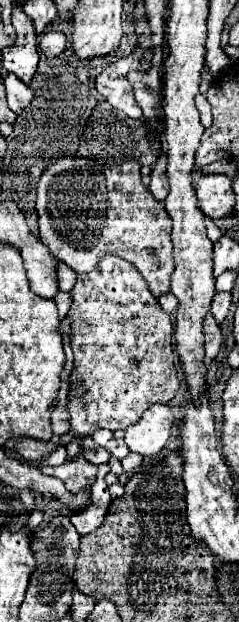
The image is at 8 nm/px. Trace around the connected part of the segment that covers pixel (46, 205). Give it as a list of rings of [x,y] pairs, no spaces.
[[[58,158],[44,168],[38,180],[36,212],[40,222],[40,242],[46,244],[50,252],[74,272],[92,272],[102,256],[116,254],[136,264],[136,268],[148,282],[154,298],[170,292],[170,276],[174,270],[170,244],[172,222],[164,210],[164,204],[154,200],[150,190],[142,184],[140,164],[136,160],[116,166],[100,166],[100,162],[86,162],[84,158]]]

